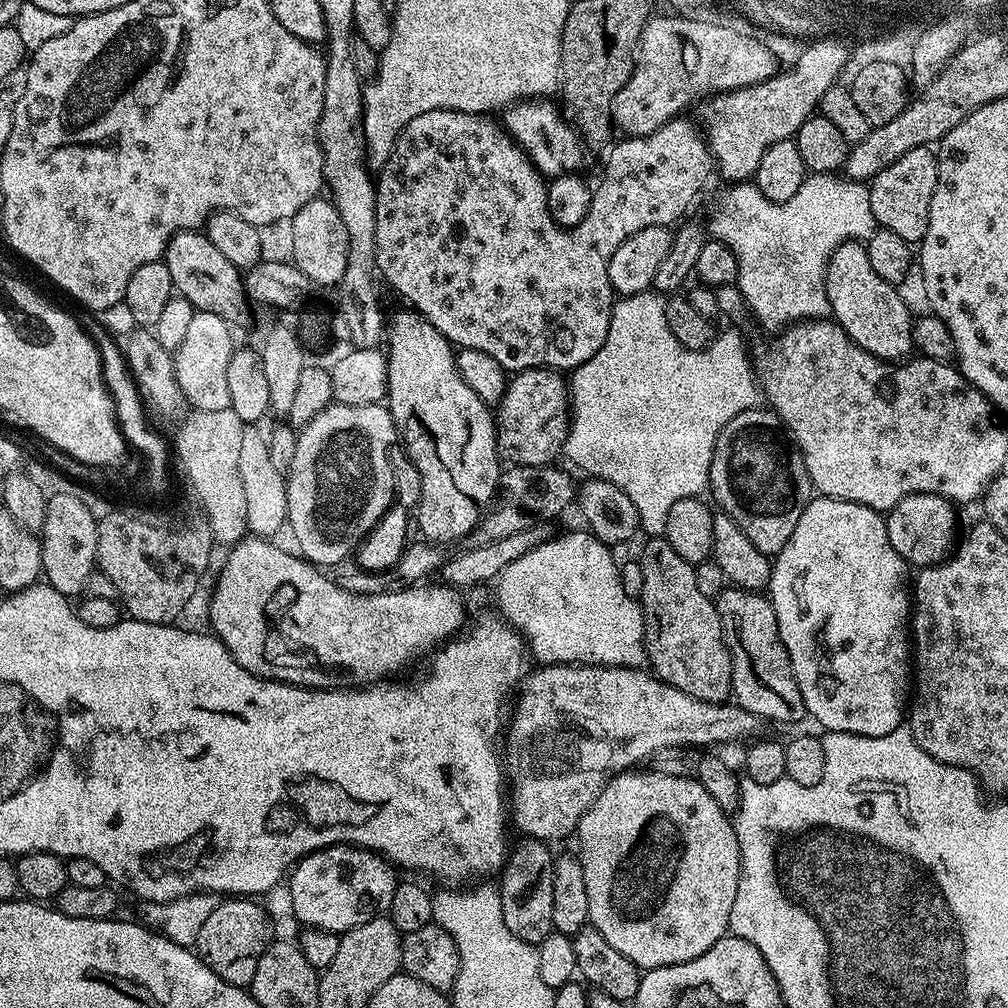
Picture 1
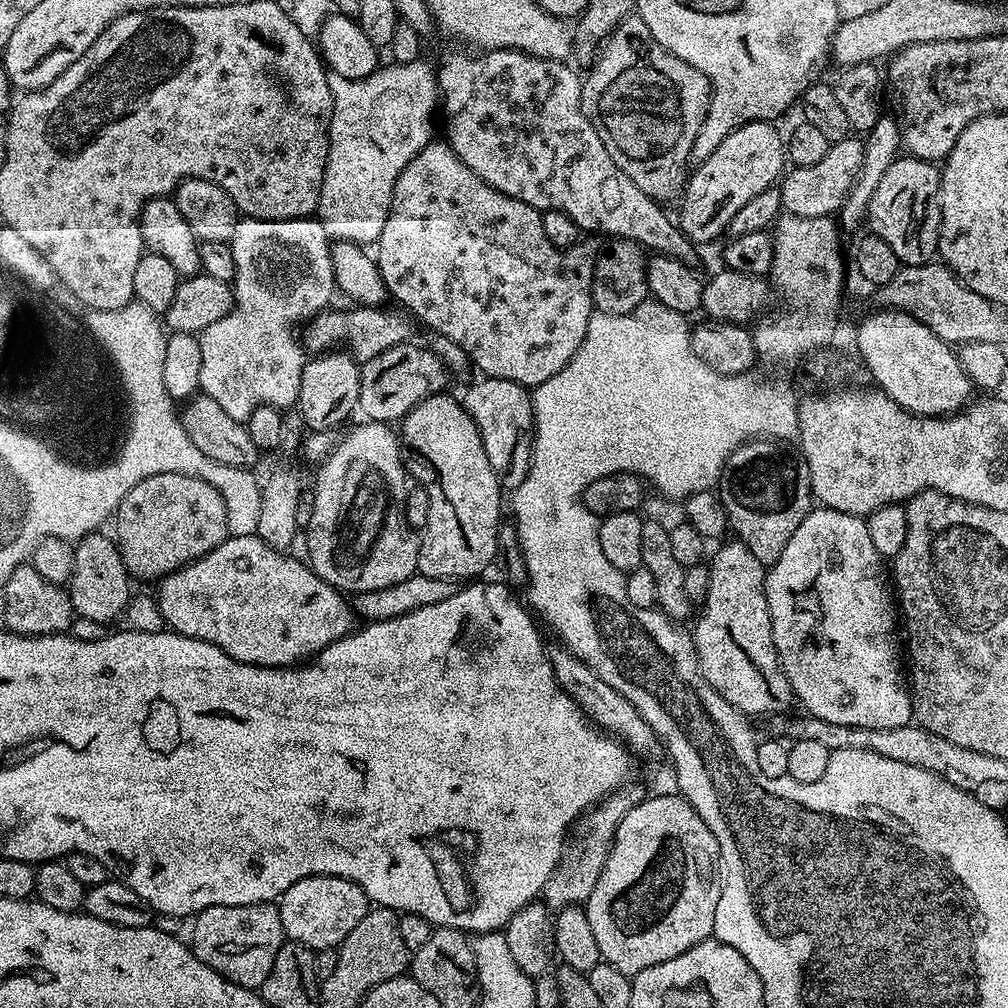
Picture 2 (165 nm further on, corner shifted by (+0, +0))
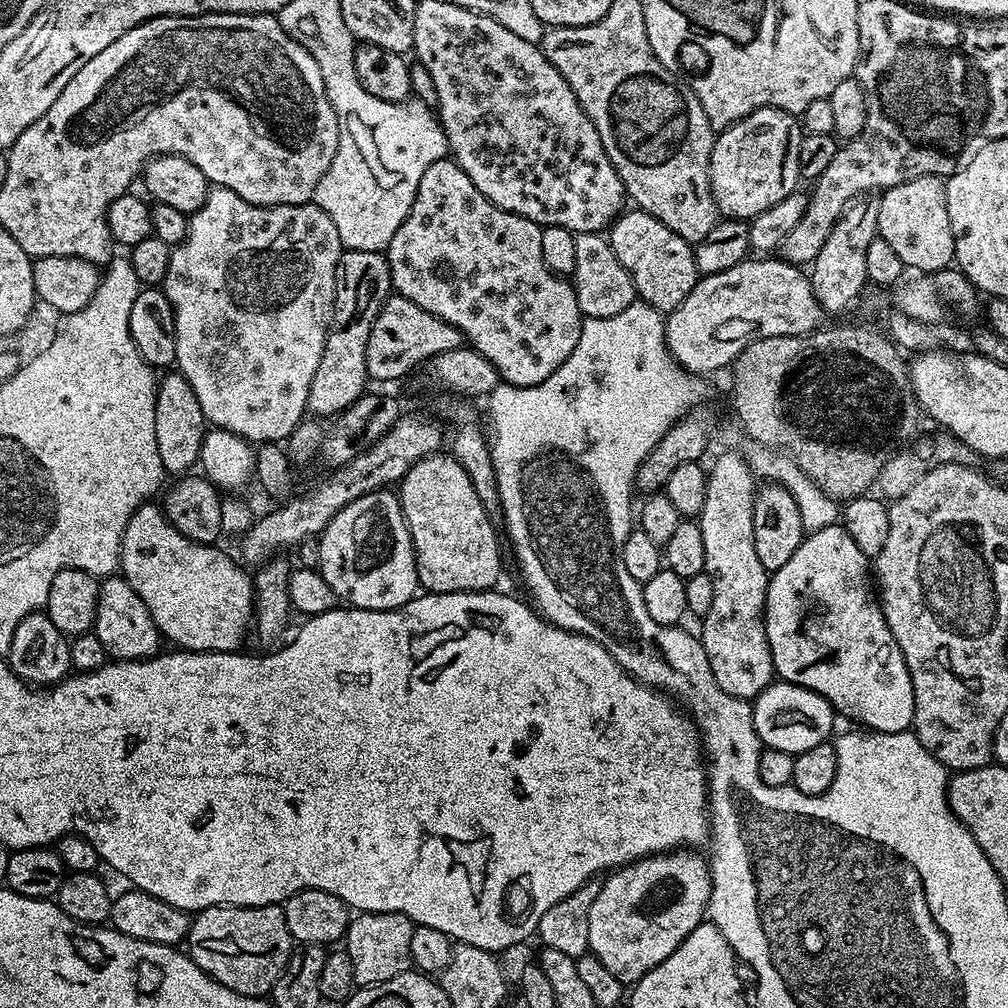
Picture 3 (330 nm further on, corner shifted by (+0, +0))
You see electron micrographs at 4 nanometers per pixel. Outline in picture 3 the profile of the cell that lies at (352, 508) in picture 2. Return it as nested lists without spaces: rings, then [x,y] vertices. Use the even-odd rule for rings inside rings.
[[[388,488],[354,498],[320,533],[320,577],[345,605],[362,610],[394,610],[418,594],[420,579],[412,535],[399,495]]]

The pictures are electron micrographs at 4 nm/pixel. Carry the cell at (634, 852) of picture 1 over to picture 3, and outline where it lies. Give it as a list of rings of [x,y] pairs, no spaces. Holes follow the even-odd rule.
[[[677,850],[661,852],[659,856],[644,856],[640,860],[635,860],[633,864],[626,864],[622,868],[615,869],[607,877],[609,880],[605,879],[601,883],[598,898],[594,898],[594,906],[590,906],[590,942],[588,946],[591,955],[596,956],[598,962],[602,962],[602,966],[606,966],[606,970],[610,970],[610,974],[614,974],[614,978],[618,978],[625,986],[635,985],[636,981],[641,980],[650,970],[654,970],[659,964],[666,962],[666,958],[670,958],[670,954],[674,954],[674,950],[678,950],[678,946],[682,946],[684,939],[705,919],[712,889],[712,874],[709,861],[705,857],[703,860],[699,856],[700,854],[696,850]]]

